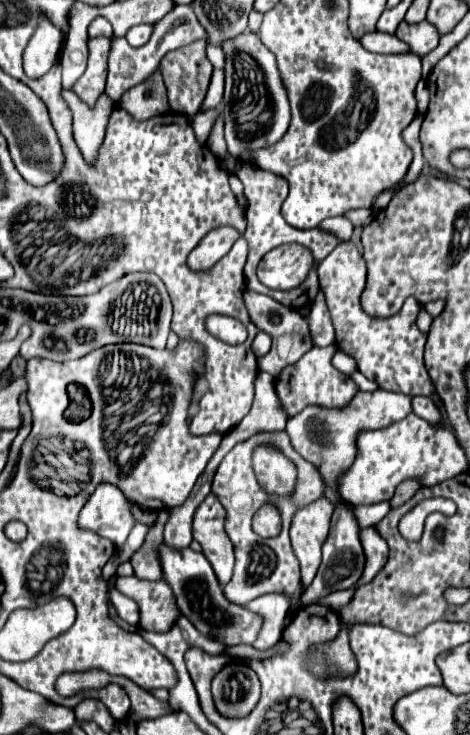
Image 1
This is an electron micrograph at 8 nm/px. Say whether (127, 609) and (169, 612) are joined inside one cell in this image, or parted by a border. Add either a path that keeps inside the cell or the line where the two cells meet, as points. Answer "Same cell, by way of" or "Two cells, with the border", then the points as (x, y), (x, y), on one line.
Two cells, with the border (115, 589), (124, 594), (124, 596), (131, 598), (132, 600), (134, 600), (134, 602), (136, 602), (136, 604), (138, 604), (139, 624)

